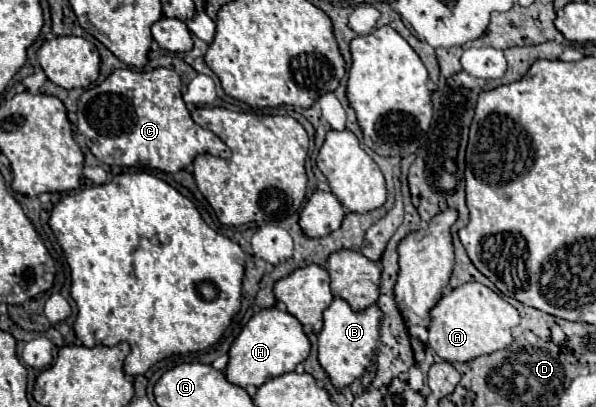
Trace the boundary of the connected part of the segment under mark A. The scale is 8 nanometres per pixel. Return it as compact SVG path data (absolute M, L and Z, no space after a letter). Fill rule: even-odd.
M463 284L437 302L431 310L429 346L447 362L471 362L483 354L507 348L513 342L511 328L519 324L519 312L483 284Z

